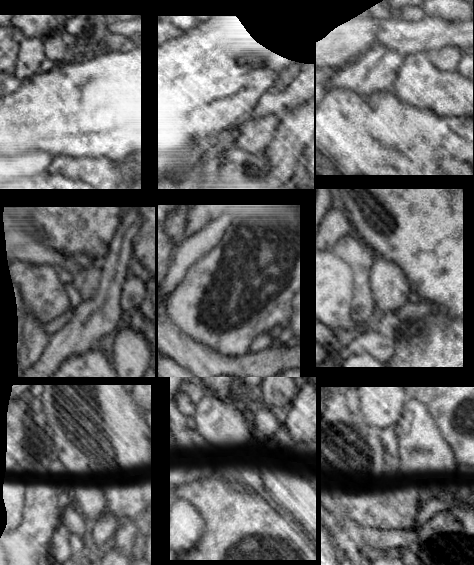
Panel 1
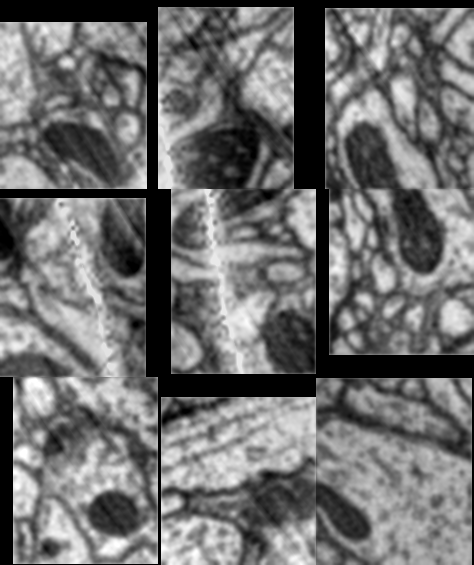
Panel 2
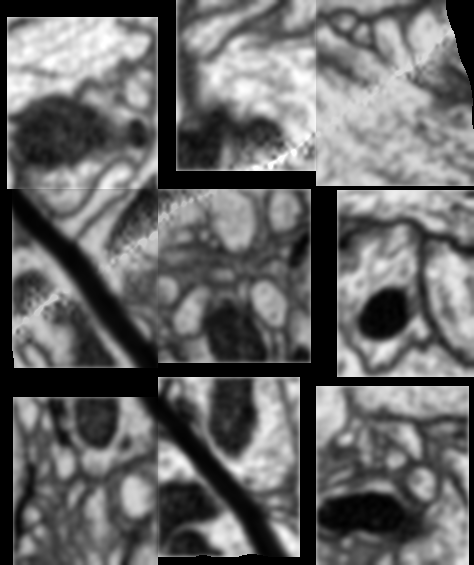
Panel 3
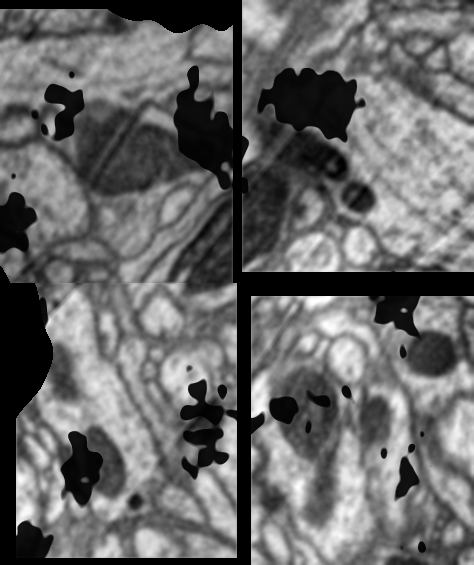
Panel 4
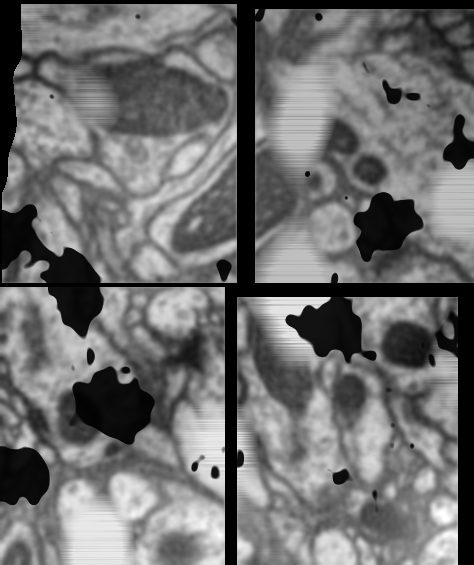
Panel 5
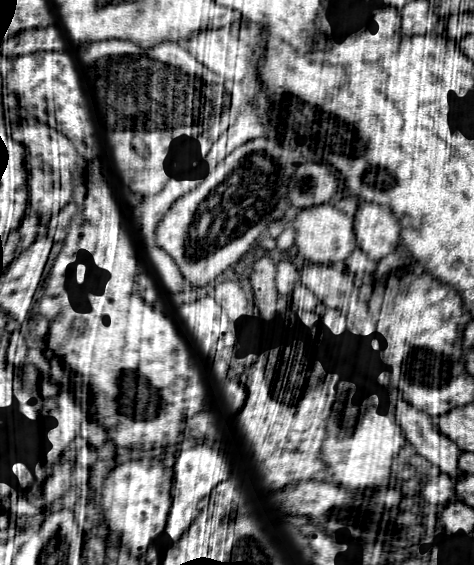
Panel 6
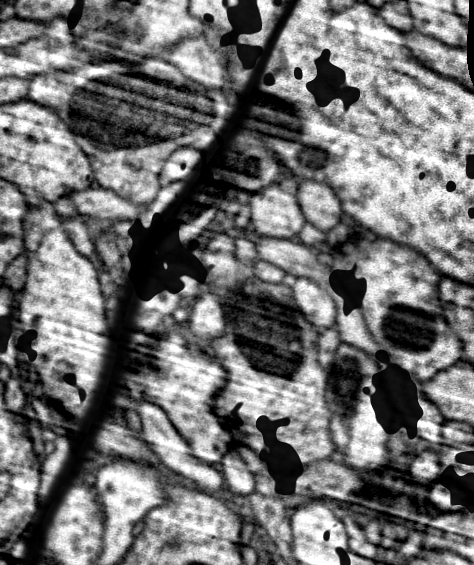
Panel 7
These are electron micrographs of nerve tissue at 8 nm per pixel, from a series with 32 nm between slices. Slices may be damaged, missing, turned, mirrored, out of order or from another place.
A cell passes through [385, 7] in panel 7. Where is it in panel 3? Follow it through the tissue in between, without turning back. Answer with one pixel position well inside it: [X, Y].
[363, 35]

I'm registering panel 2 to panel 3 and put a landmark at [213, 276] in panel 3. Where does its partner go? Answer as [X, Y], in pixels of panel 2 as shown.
[280, 273]

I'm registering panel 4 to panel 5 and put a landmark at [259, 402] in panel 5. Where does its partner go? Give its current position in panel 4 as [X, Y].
[285, 463]

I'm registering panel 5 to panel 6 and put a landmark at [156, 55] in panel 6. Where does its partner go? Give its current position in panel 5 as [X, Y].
[162, 61]

